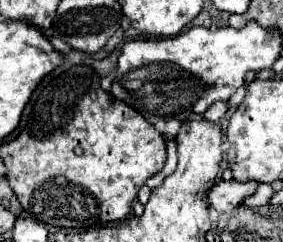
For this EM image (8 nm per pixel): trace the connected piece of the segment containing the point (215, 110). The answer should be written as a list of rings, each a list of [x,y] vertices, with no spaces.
[[[218,101],[218,103],[214,103],[202,117],[204,117],[206,121],[210,121],[210,123],[216,123],[220,117],[224,117],[224,113],[226,113],[226,101]]]

